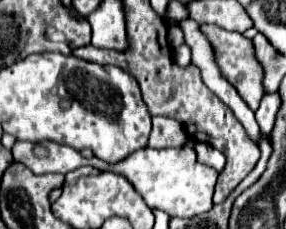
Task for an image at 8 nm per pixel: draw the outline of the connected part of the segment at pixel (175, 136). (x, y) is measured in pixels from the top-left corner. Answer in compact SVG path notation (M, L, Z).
M170 119L168 123L154 123L152 133L148 139L148 147L164 149L164 147L182 147L186 143L188 133L182 123Z

